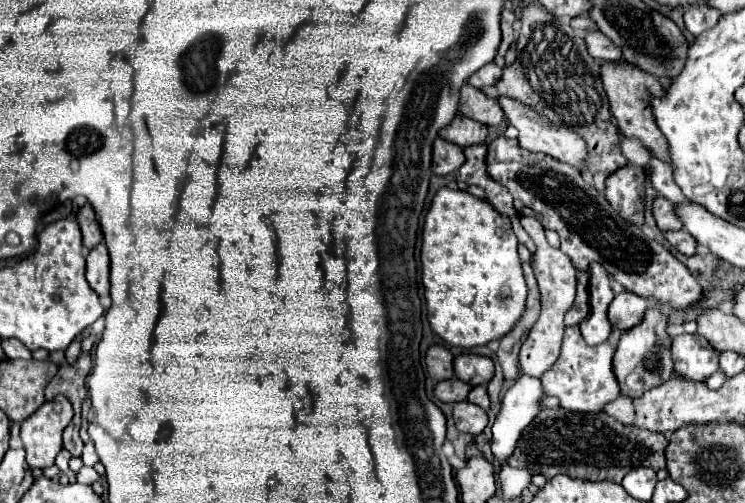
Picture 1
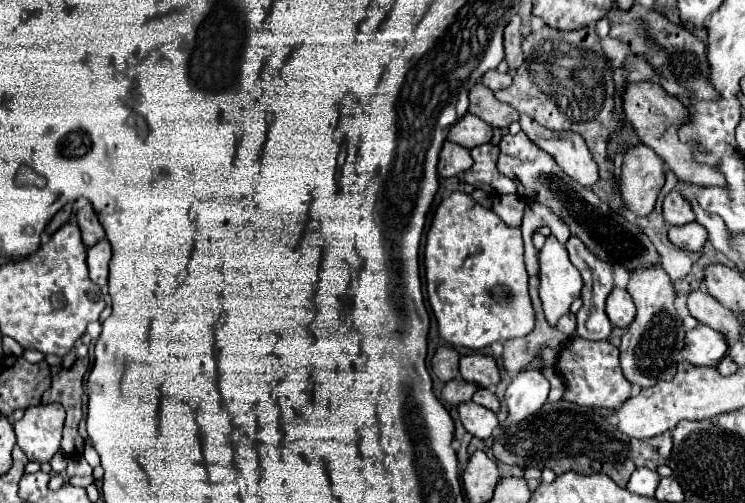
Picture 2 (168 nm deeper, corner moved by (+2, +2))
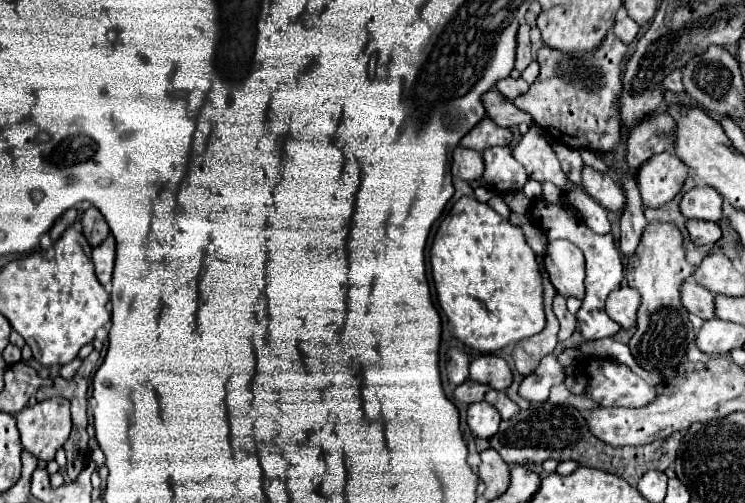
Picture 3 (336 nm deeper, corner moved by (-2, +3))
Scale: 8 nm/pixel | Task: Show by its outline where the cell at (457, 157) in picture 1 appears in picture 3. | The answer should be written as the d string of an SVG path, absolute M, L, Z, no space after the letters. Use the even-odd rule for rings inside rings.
M457 147L453 151L453 175L455 177L473 181L483 175L483 169L485 169L483 155L479 151L465 149L465 147Z

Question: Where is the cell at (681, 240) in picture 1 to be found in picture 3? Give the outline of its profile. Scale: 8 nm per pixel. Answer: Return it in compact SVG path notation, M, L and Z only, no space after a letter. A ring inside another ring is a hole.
M689 219L687 229L691 235L691 241L695 245L713 245L721 239L721 225L713 221L701 221L701 219Z

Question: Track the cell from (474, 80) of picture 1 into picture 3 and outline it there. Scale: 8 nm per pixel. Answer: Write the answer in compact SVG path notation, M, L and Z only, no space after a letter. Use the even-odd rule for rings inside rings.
M513 77L501 79L501 81L497 81L495 87L501 91L501 95L505 95L505 97L511 99L511 101L513 101L515 97L519 97L519 95L523 95L523 93L529 91L529 83L527 83L525 79L521 79L521 77L517 77L517 79L513 79Z

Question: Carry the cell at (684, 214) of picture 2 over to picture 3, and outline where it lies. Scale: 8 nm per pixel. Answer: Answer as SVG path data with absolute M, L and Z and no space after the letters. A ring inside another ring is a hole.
M697 185L687 191L681 199L681 211L687 219L705 219L719 221L721 219L723 197L709 185Z

